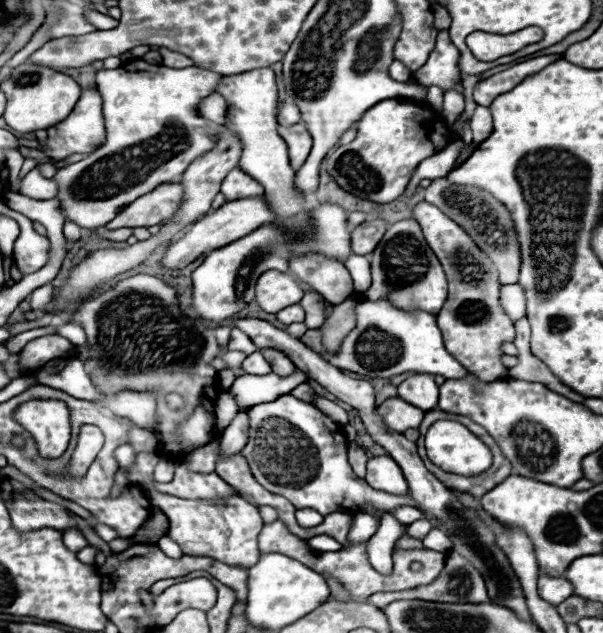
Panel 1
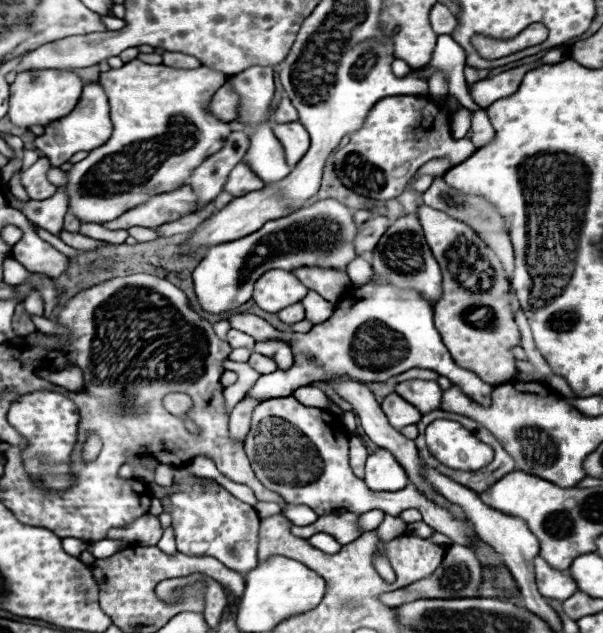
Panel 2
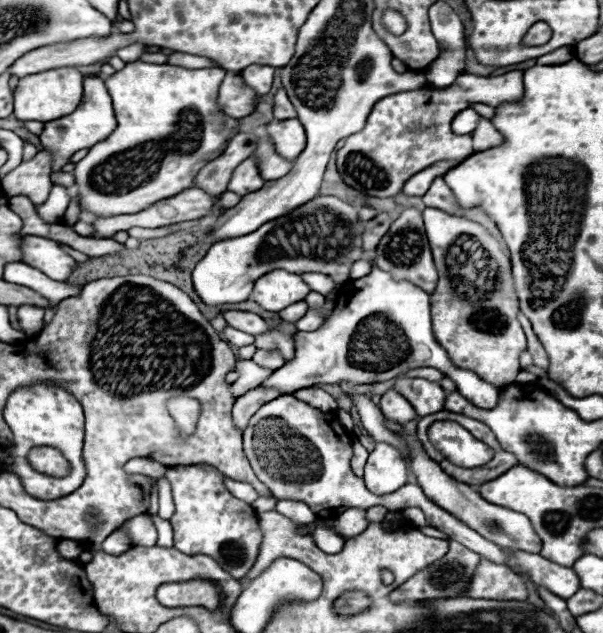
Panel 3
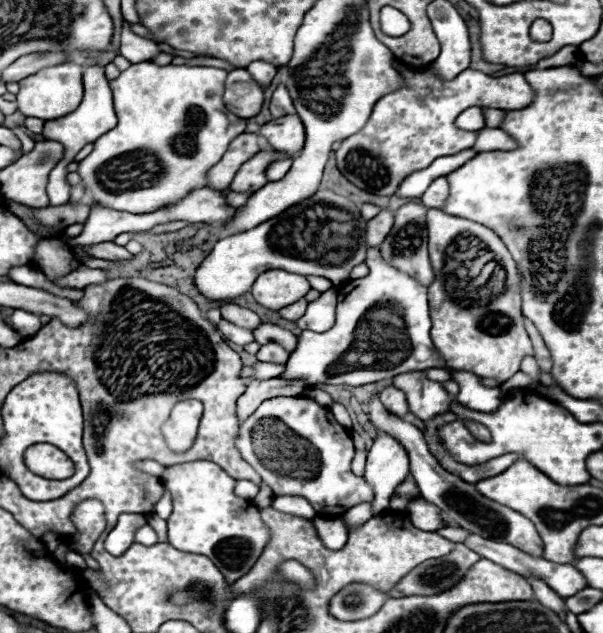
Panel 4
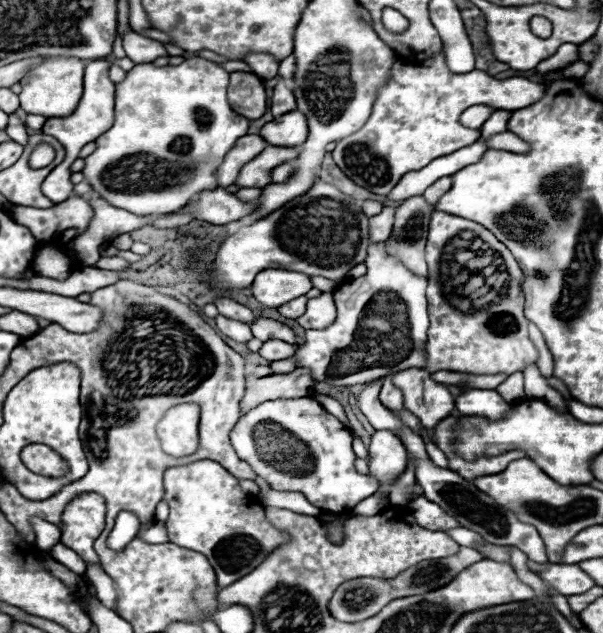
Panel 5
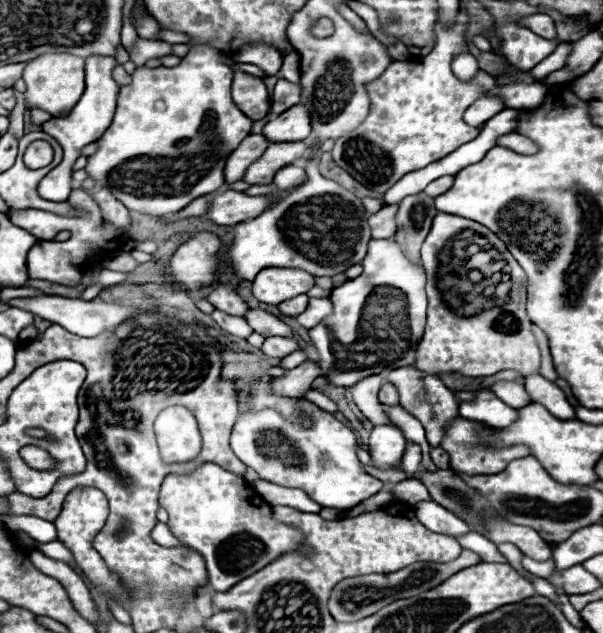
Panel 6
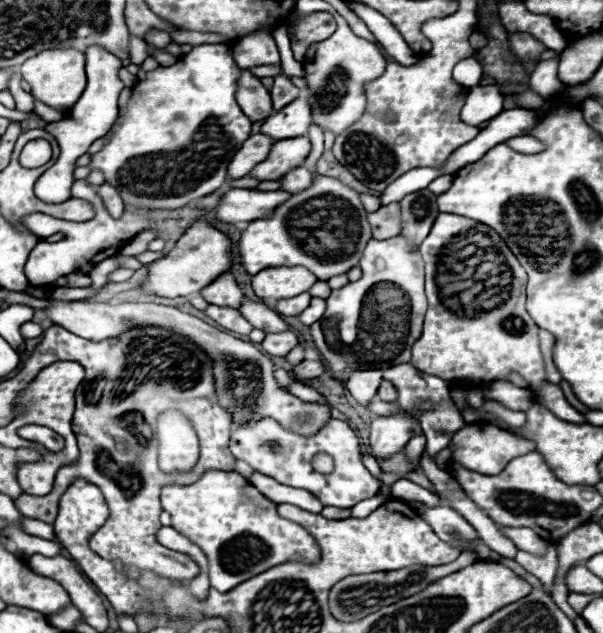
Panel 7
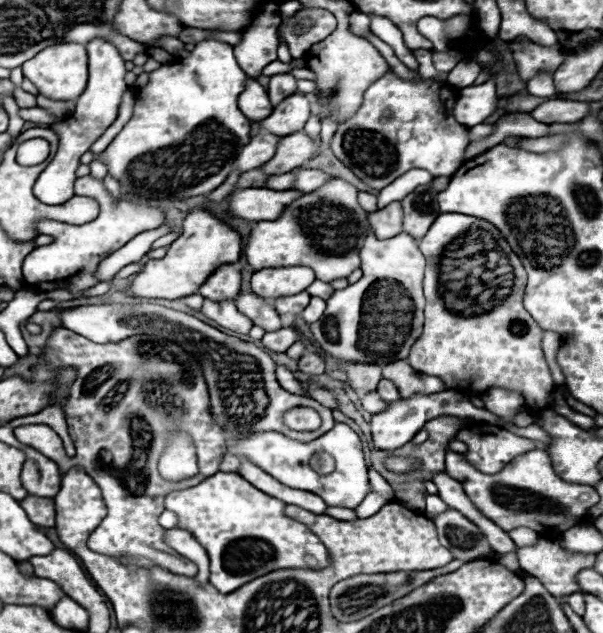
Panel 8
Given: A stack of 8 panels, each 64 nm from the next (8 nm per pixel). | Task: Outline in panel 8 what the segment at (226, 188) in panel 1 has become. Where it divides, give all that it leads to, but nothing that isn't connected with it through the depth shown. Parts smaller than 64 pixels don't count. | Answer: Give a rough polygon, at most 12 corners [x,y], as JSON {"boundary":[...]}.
{"boundary":[[306,132],[280,138],[274,158],[262,166],[266,176],[286,174],[316,154]]}

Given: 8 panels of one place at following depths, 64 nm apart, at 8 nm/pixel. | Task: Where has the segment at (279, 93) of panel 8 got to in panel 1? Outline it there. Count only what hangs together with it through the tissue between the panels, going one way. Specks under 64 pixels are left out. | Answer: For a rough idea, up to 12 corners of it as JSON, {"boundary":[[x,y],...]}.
{"boundary":[[284,104],[278,112],[280,126],[300,122],[300,112],[294,104]]}

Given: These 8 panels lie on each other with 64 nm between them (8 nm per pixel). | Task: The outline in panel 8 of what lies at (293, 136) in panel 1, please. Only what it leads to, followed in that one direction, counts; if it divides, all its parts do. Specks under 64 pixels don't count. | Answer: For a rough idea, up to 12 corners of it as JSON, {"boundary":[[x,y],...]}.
{"boundary":[[306,96],[282,100],[262,130],[284,138],[304,130],[310,118]]}

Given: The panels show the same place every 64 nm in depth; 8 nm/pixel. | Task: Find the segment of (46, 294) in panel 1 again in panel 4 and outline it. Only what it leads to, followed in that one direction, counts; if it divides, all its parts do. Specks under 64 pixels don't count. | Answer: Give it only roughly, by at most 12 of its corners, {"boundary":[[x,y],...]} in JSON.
{"boundary":[[14,310],[10,326],[24,338],[42,328],[34,312]]}

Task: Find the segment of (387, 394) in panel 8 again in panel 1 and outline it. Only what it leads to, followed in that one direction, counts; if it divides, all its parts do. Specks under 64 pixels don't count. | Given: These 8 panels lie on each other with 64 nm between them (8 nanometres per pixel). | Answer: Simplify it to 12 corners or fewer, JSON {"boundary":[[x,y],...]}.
{"boundary":[[400,398],[376,408],[384,426],[404,434],[424,412]]}

